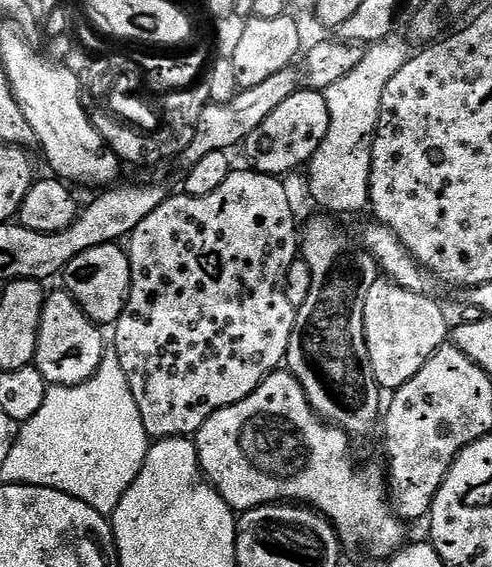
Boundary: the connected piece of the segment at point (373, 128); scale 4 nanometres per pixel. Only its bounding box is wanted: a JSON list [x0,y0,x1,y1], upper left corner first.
[307,36,408,215]

